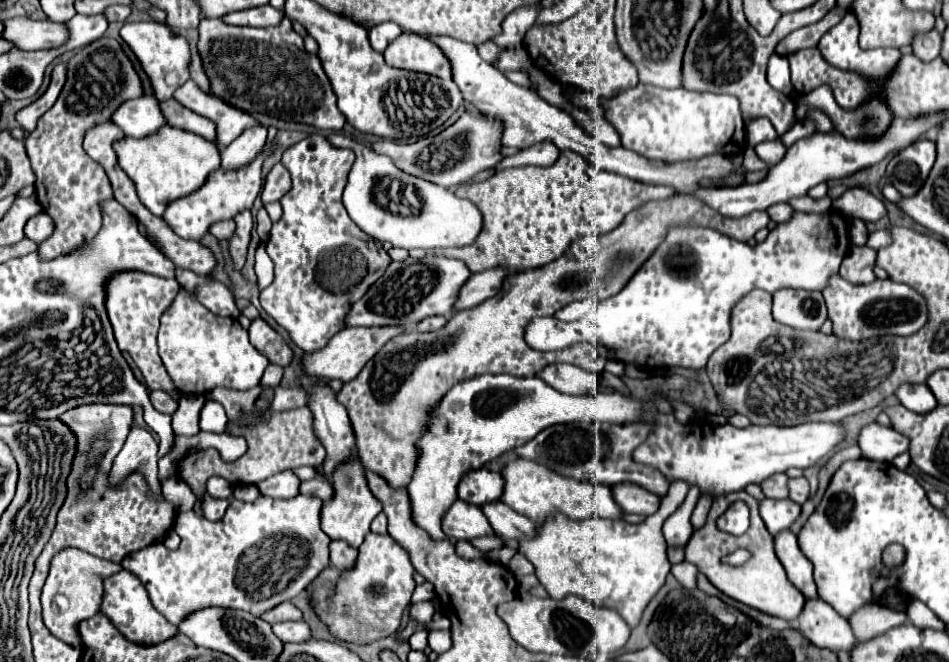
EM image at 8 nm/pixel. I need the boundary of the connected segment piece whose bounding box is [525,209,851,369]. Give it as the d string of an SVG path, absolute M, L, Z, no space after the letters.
M835 209L815 215L795 211L795 217L791 217L791 221L777 225L773 231L769 231L767 239L763 243L757 243L755 247L721 235L715 229L697 225L671 225L659 249L651 253L649 261L641 265L639 273L635 273L635 277L631 277L631 281L617 295L599 301L599 305L591 313L573 323L563 323L555 317L537 317L527 325L525 341L539 351L565 349L567 345L587 341L595 345L605 359L623 363L633 361L641 369L659 369L671 365L703 369L713 351L729 339L729 317L739 297L745 297L753 289L763 289L769 293L775 293L783 287L823 291L827 287L827 281L839 271L839 265L849 247L849 217Z

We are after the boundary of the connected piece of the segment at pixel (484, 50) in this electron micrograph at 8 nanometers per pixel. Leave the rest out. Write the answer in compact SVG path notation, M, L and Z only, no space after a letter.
M487 41L483 45L477 47L479 49L479 55L487 61L487 63L495 63L495 57L499 57L499 53L503 51L499 45L495 45L493 41Z

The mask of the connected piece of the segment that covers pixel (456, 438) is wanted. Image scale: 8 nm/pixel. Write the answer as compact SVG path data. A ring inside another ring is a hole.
M479 375L475 379L455 383L429 413L427 435L417 441L417 463L409 497L413 505L413 521L435 539L445 539L441 517L457 499L461 475L483 467L501 453L525 445L539 431L557 423L597 421L597 423L631 423L641 415L639 401L621 393L595 395L563 395L543 383L539 377L513 375Z

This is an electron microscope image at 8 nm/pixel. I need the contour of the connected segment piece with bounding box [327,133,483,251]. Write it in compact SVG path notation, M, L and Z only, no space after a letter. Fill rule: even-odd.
M331 133L327 135L329 145L335 147L349 147L355 151L357 161L349 173L349 183L345 187L343 193L343 205L349 213L349 217L373 239L377 241L387 241L393 247L403 247L403 249L447 249L447 247L465 247L471 245L477 235L483 229L483 213L479 213L479 207L475 207L471 201L459 199L455 197L449 189L439 187L435 183L429 183L425 179L413 177L403 173L401 169L397 169L393 165L393 161L385 155L379 155L375 151L371 151L369 147L339 135L339 133ZM383 179L399 179L403 183L409 183L417 189L417 195L421 197L423 209L419 215L411 215L411 217L403 217L403 215L393 215L391 211L383 209L377 201L375 201L375 185Z

